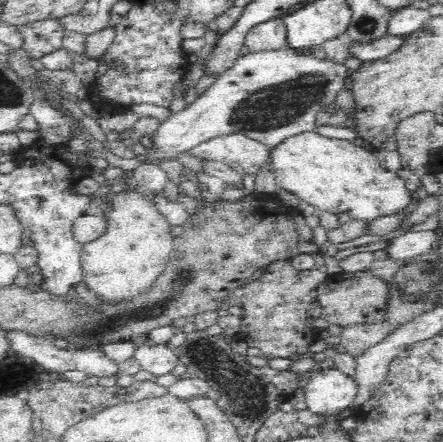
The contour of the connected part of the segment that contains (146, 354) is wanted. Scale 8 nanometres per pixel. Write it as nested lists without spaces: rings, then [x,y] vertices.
[[[142,341],[136,343],[133,351],[133,358],[141,365],[142,371],[158,376],[171,373],[171,370],[178,363],[177,353],[168,348],[168,345],[158,344],[153,341]]]

